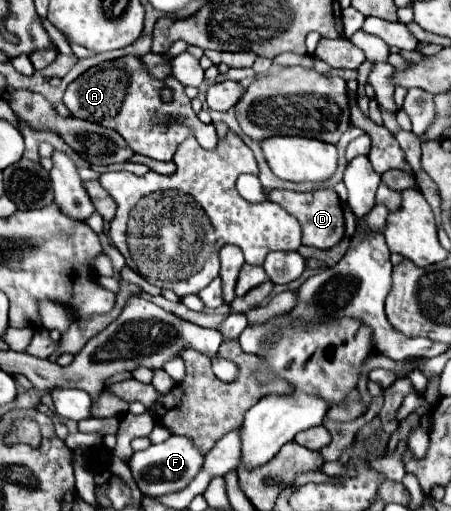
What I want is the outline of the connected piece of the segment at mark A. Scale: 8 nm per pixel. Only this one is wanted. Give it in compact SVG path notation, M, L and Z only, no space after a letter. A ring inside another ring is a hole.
M125 56L119 60L103 62L91 70L87 70L81 78L77 78L75 82L69 84L69 88L65 90L63 102L75 118L91 120L105 128L117 130L125 138L127 146L131 146L133 152L145 154L155 160L171 160L177 146L189 134L193 134L197 138L199 146L205 150L213 150L217 146L215 126L203 124L197 118L197 114L191 108L191 100L183 94L183 84L177 82L173 76L169 76L165 80L151 78L147 68L143 66L143 62L137 56ZM163 88L169 88L173 92L171 102L161 100ZM151 114L181 116L185 120L185 124L181 124L177 128L157 128L149 122Z

